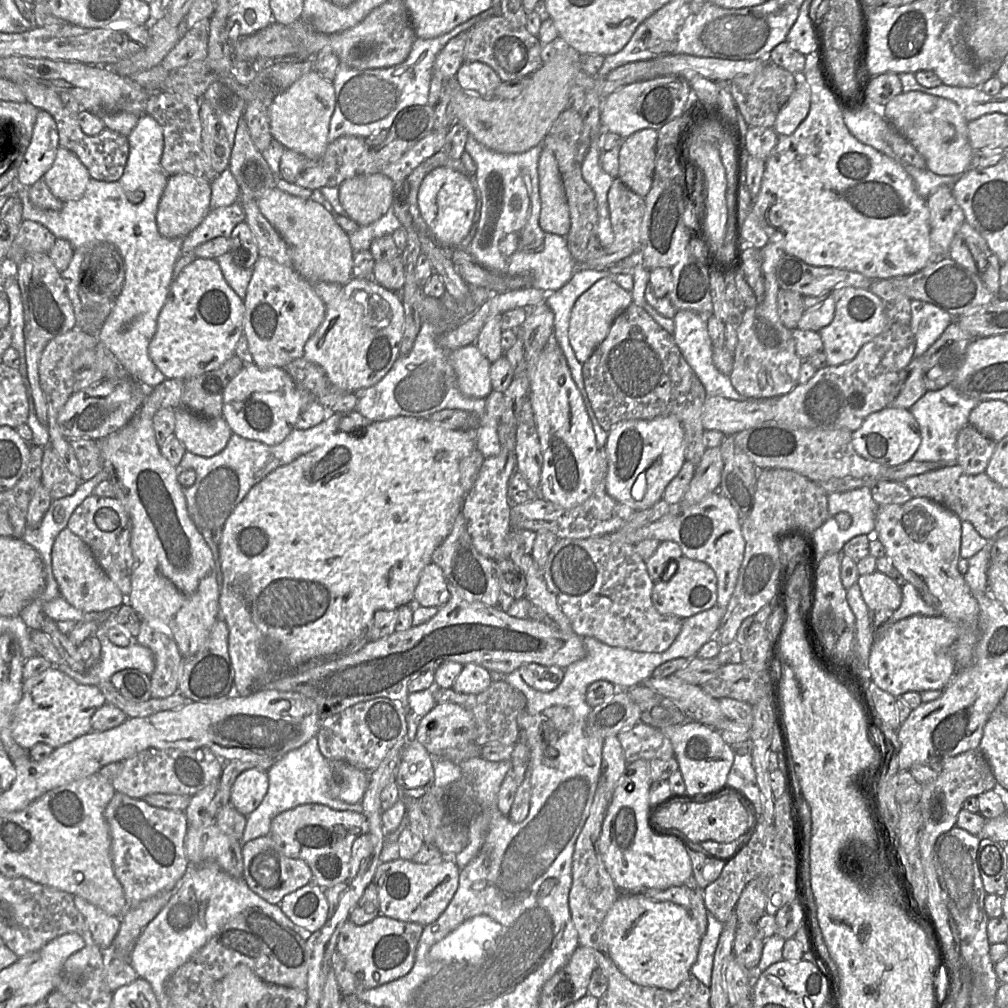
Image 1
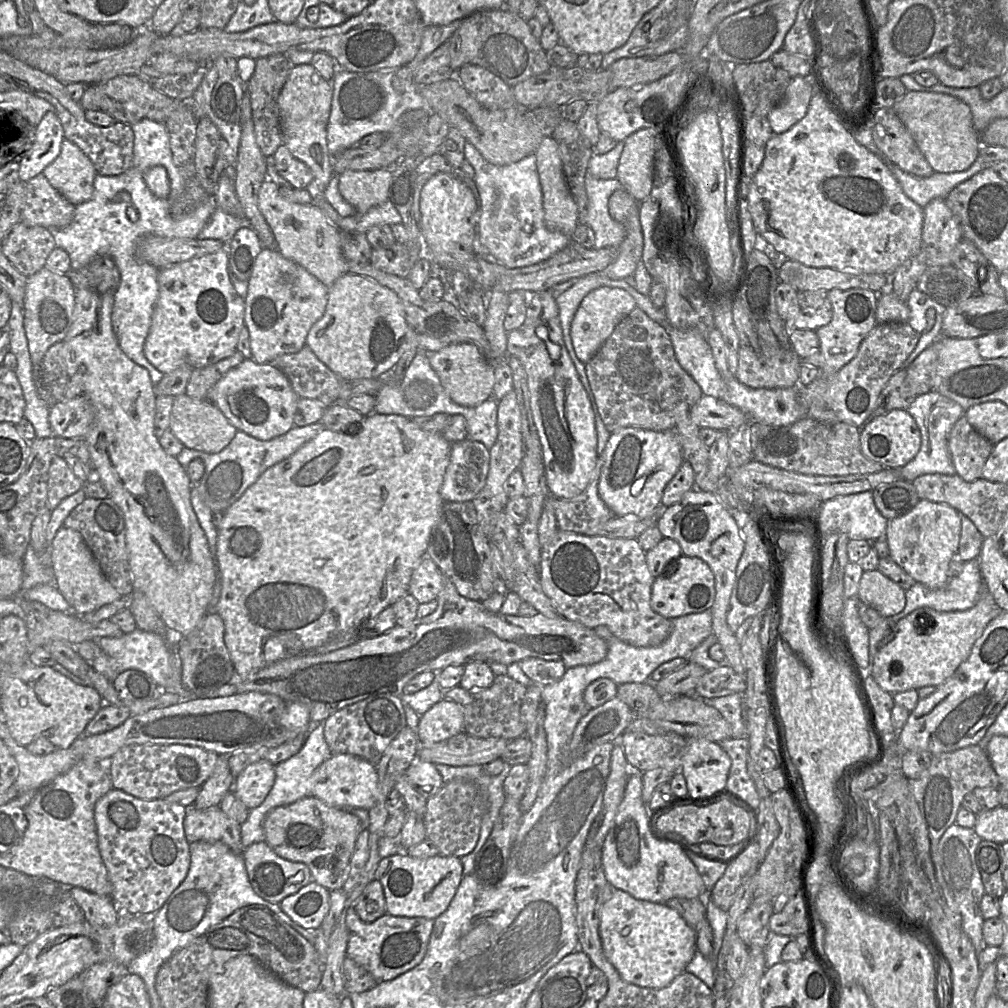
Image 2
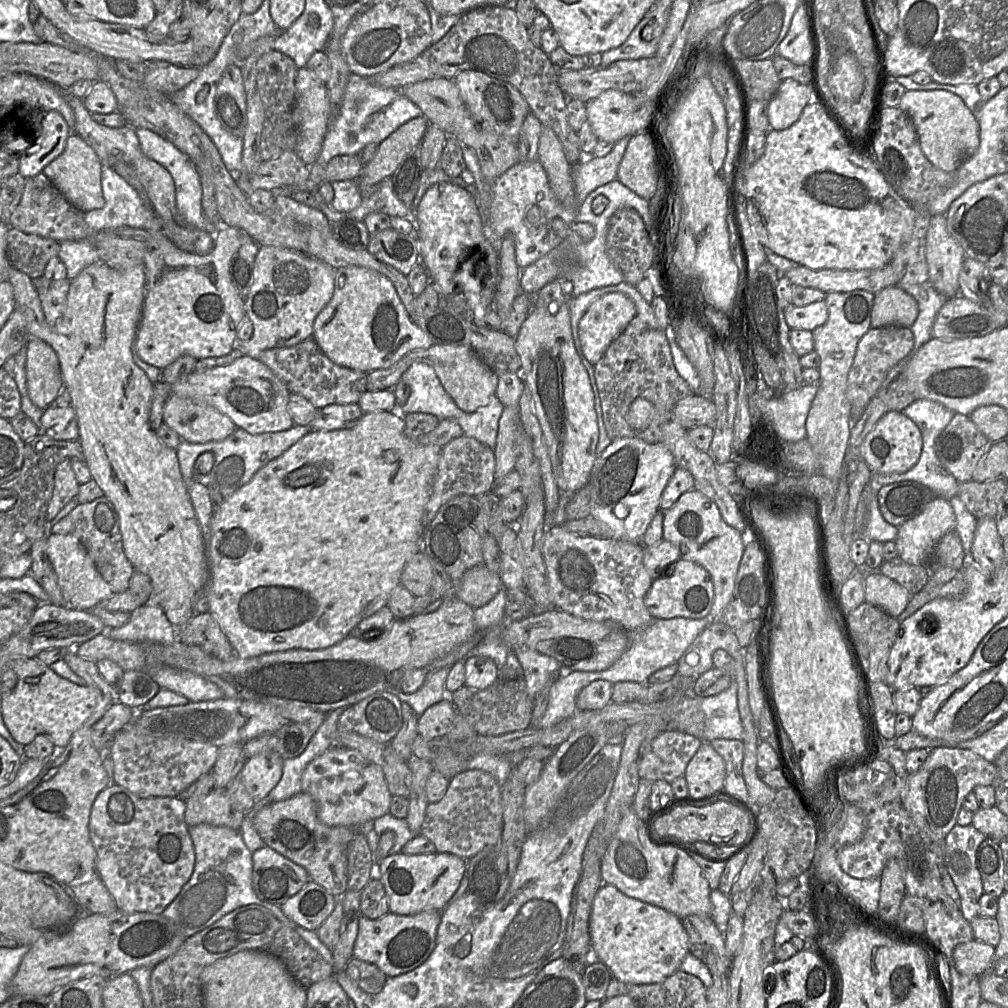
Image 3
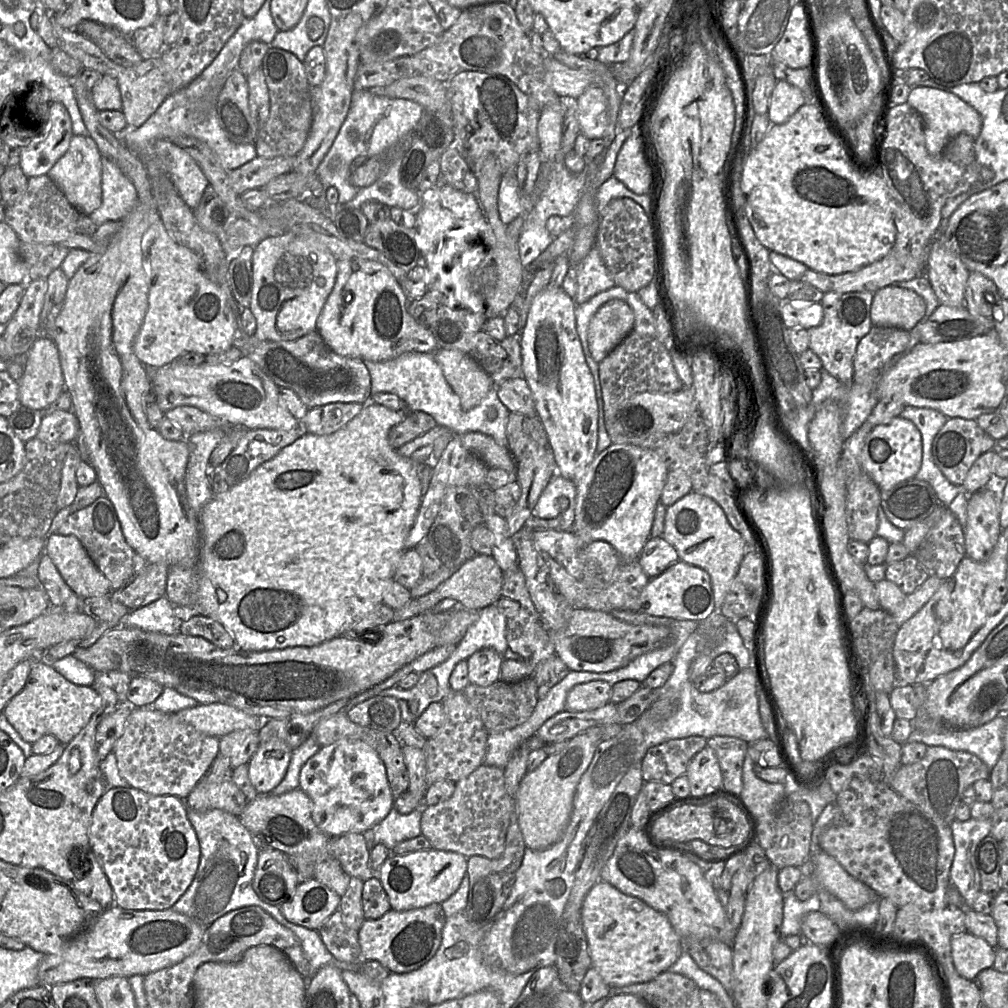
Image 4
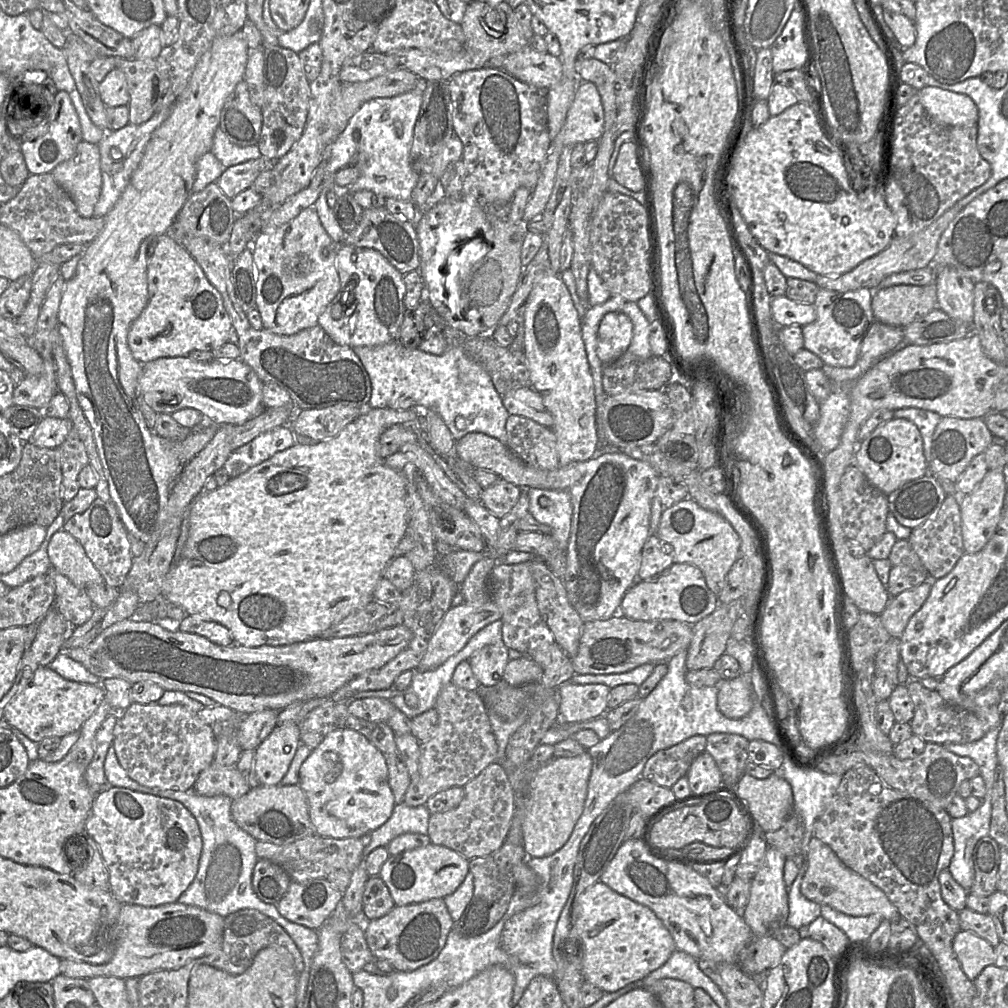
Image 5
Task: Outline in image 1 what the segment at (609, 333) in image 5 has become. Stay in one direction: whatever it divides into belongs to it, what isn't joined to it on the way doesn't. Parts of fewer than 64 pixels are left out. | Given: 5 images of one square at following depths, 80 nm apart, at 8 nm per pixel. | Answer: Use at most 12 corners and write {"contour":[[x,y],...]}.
{"contour":[[611,278],[575,302],[569,341],[583,364],[633,302]]}

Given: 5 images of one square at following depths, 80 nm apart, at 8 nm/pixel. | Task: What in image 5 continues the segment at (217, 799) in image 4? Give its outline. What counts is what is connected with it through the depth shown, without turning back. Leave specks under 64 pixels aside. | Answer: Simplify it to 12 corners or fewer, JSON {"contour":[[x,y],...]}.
{"contour":[[213,762],[193,789],[234,800],[252,788],[236,766]]}

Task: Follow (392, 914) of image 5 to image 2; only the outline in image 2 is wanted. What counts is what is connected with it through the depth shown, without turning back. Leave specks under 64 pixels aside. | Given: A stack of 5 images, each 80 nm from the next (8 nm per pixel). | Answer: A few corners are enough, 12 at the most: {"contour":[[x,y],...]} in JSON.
{"contour":[[346,914],[347,956],[379,982],[423,960],[434,920]]}

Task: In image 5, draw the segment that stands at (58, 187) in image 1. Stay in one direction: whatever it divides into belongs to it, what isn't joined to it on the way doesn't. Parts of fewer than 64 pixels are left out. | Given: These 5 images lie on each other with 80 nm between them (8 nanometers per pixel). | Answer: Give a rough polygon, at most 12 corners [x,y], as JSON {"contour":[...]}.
{"contour":[[81,141],[51,173],[79,214],[93,217],[102,187],[98,145]]}

